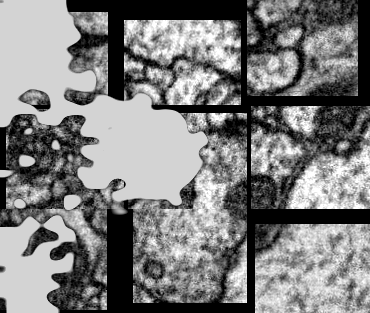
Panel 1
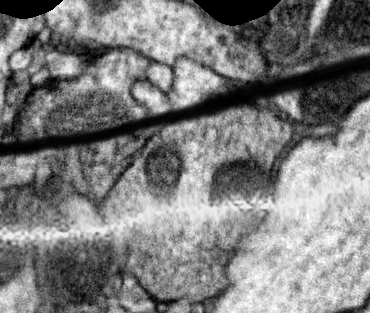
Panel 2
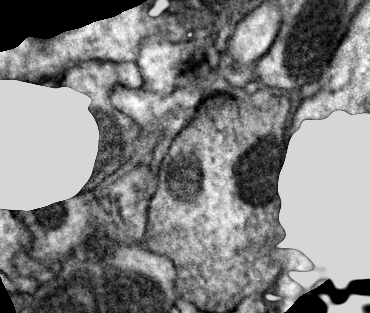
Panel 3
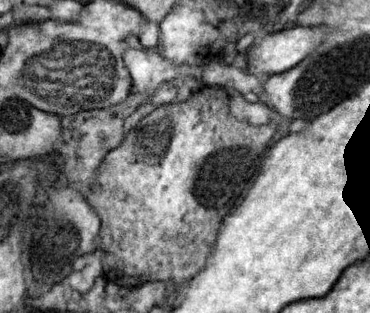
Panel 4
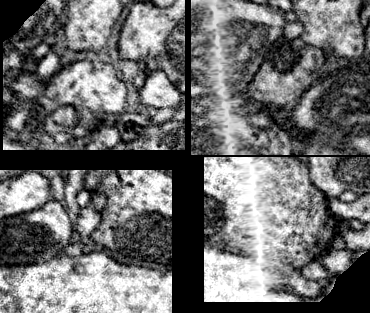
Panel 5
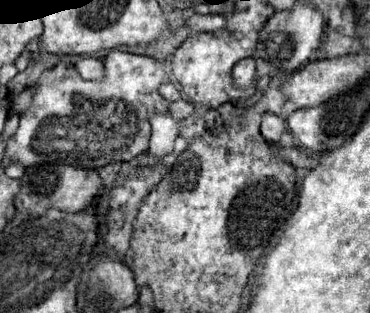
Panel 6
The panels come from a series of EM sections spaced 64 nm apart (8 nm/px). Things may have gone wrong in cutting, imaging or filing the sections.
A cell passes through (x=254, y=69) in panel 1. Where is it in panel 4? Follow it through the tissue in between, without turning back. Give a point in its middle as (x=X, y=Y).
(x=281, y=52)

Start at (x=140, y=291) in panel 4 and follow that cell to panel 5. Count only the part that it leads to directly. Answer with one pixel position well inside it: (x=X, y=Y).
(x=315, y=270)

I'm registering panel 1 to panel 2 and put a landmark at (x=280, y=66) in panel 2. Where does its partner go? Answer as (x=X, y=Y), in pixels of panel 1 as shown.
(x=272, y=32)

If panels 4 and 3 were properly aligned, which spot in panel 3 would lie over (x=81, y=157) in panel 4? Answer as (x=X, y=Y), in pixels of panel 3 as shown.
(x=128, y=217)

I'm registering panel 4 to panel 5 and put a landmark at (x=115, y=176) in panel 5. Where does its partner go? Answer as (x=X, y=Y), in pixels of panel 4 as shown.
(x=210, y=102)

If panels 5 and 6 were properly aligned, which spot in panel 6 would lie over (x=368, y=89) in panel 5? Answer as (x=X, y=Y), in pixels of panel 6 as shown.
(x=12, y=264)

